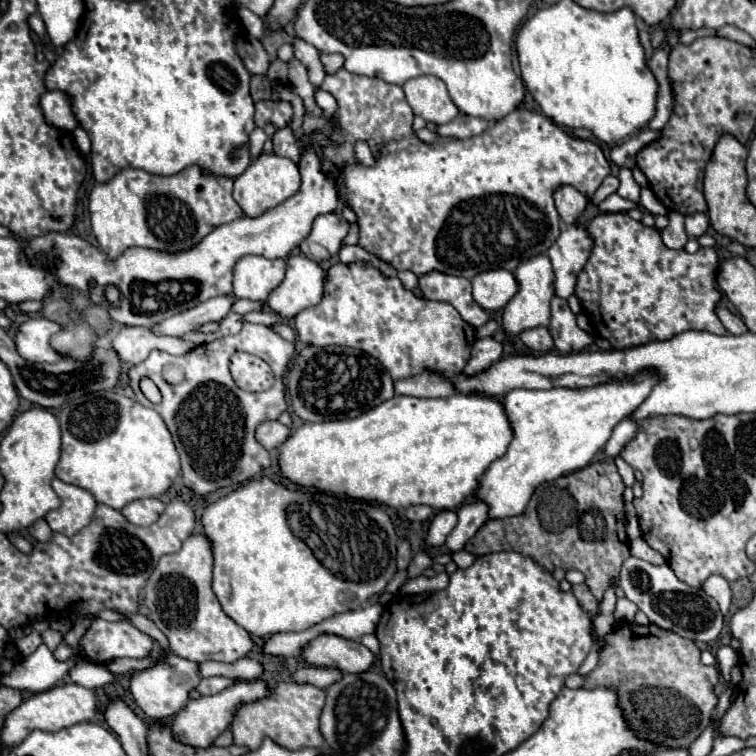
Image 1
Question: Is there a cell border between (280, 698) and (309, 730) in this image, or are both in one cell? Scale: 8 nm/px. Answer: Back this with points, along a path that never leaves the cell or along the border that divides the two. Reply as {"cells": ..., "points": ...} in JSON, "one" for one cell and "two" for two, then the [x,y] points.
{"cells":"one","points":[[303,721]]}

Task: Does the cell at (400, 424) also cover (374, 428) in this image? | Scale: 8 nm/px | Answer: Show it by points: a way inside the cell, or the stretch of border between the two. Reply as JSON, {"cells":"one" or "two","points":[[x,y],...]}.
{"cells":"one","points":[[387,428]]}

